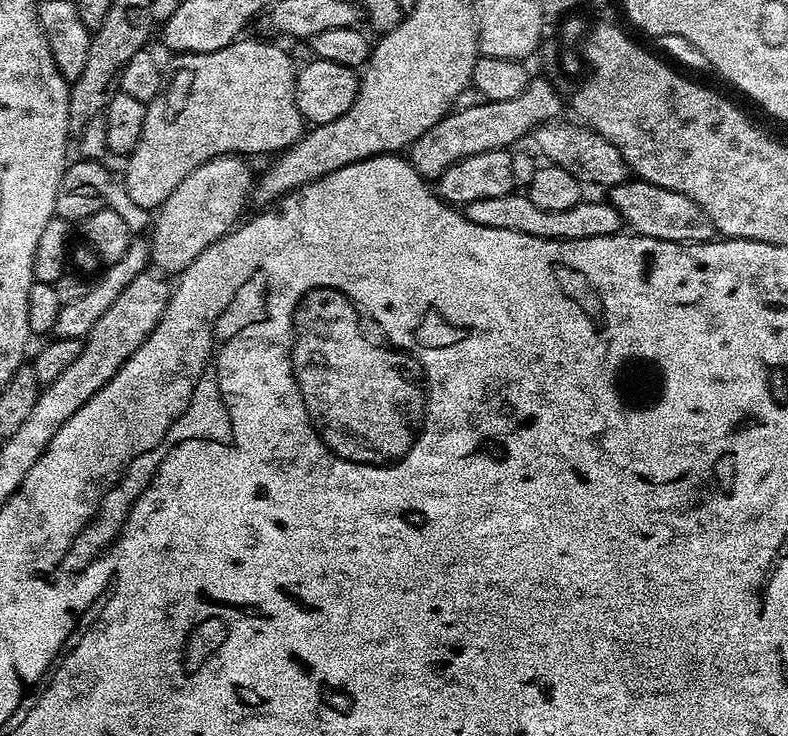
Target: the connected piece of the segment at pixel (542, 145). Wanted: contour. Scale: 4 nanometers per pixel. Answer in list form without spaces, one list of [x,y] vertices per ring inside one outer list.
[[[557,118],[537,126],[530,136],[530,140],[536,143],[535,151],[541,157],[544,155],[543,159],[547,163],[566,170],[566,174],[574,174],[574,178],[584,186],[597,184],[601,190],[607,190],[629,179],[628,163],[624,161],[622,154],[618,154],[618,146],[614,146],[614,142],[602,138],[597,132],[579,123],[571,123],[567,124],[564,118]]]

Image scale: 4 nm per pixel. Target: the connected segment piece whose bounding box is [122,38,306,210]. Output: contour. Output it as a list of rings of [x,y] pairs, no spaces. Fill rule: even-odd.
[[[237,38],[222,50],[186,52],[175,57],[172,77],[152,101],[146,105],[146,122],[142,138],[127,157],[128,169],[122,173],[124,189],[138,202],[138,206],[155,210],[161,202],[174,194],[174,186],[198,166],[219,156],[253,158],[263,152],[279,154],[299,140],[306,131],[306,121],[296,105],[296,73],[292,60],[276,44],[268,40]]]

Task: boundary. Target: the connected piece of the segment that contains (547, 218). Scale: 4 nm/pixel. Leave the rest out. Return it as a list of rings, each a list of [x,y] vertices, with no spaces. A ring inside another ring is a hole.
[[[513,194],[502,198],[482,198],[479,202],[463,205],[464,216],[478,226],[490,226],[494,230],[514,230],[547,240],[581,240],[599,236],[615,236],[621,231],[620,211],[609,204],[607,199],[581,199],[570,210],[541,210],[530,202],[526,194]],[[520,195],[520,196],[519,196]]]

